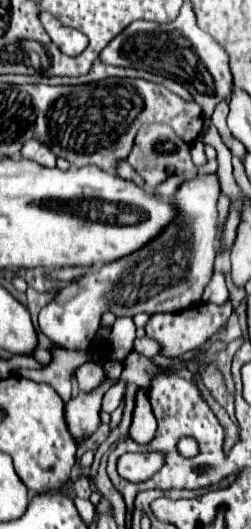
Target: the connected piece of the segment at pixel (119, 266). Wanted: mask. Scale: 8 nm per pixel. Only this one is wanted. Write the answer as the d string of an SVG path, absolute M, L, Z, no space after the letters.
M217 173L183 181L171 197L177 219L133 255L105 263L101 269L85 275L55 295L55 299L39 313L41 331L63 349L89 349L105 311L111 311L117 317L133 317L137 313L177 313L199 305L203 289L213 275L219 195L221 183Z

